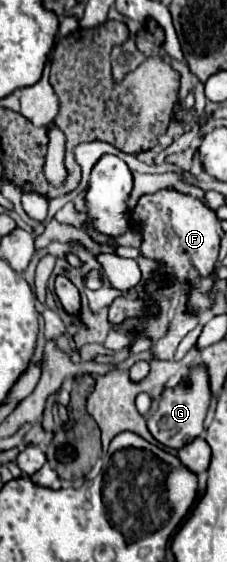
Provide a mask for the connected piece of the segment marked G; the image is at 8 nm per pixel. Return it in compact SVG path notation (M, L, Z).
M204 362L198 366L192 366L186 376L178 380L174 388L164 388L156 412L148 418L148 430L150 434L164 446L168 448L182 448L188 442L192 442L196 436L202 434L204 430L204 420L210 408L210 380L208 380L208 368Z

